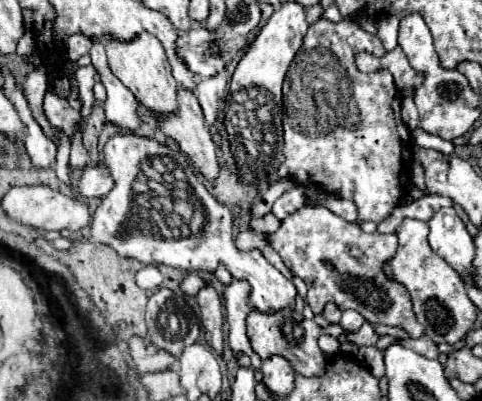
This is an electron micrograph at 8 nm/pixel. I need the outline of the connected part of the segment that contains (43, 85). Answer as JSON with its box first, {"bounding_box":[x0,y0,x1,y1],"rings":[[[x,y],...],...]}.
{"bounding_box":[25,71,55,137],"rings":[[[33,71],[27,75],[25,79],[25,97],[29,101],[29,107],[33,109],[33,115],[35,119],[39,121],[39,125],[43,127],[43,131],[49,135],[49,137],[55,137],[55,131],[53,127],[49,125],[45,113],[43,113],[43,97],[47,93],[47,73],[43,71]]]}

